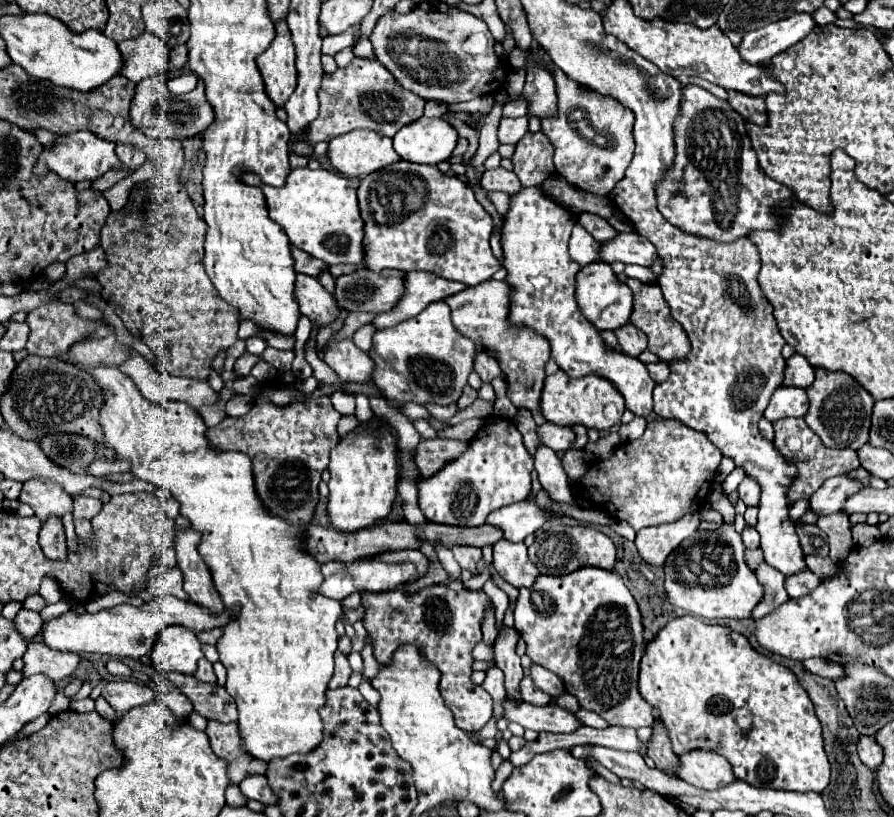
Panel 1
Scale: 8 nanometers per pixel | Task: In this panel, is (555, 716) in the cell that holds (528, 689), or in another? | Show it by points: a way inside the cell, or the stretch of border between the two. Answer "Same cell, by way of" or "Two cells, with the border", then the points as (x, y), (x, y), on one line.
Two cells, with the border (524, 702), (527, 702), (532, 706), (537, 705), (537, 707), (544, 707), (551, 704)

